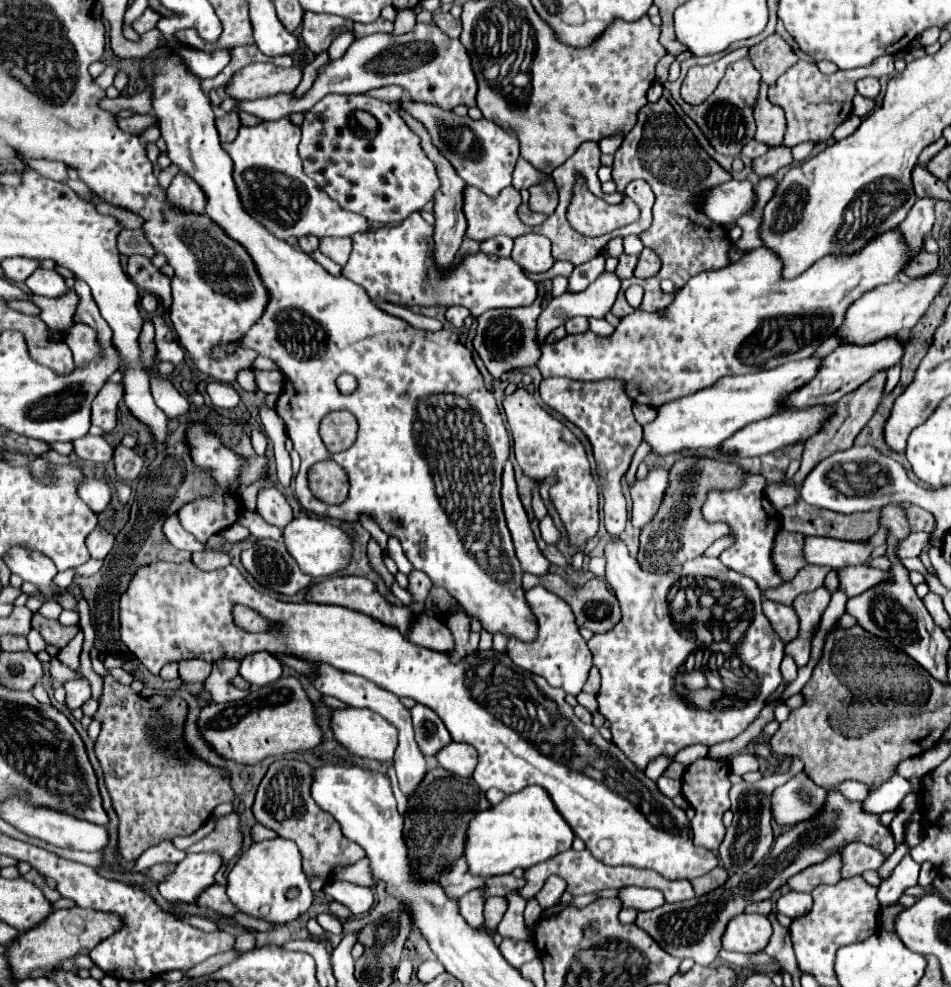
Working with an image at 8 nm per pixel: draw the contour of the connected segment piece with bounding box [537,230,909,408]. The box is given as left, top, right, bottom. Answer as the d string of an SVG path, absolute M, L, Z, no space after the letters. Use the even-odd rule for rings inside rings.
M889 230L871 240L859 254L825 256L795 280L781 280L781 260L771 250L757 248L745 252L741 260L721 270L693 276L683 288L674 288L670 280L662 280L661 289L675 296L663 314L641 312L637 308L633 314L621 318L611 336L597 336L587 330L581 334L567 334L555 344L543 344L537 368L543 378L565 376L583 382L619 378L625 380L625 394L633 402L659 408L673 398L687 396L715 384L721 376L761 372L789 360L809 358L813 350L837 330L845 310L857 298L879 284L889 284L901 272L901 266L907 260L905 256L909 254L901 244L899 232Z

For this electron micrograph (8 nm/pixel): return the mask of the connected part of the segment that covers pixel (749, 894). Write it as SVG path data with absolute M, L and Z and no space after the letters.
M827 790L825 808L813 816L813 820L805 820L803 824L795 824L793 828L785 830L775 840L771 852L753 870L745 874L733 874L725 886L709 892L707 896L699 896L699 902L693 898L677 904L663 904L649 912L639 912L635 924L641 930L649 932L649 936L653 936L653 940L657 940L657 944L671 956L693 958L697 964L709 966L715 962L721 950L721 936L733 916L741 914L749 902L771 898L771 894L781 888L789 876L821 860L827 860L835 848L841 848L849 842L863 842L871 844L873 848L881 848L881 854L887 858L895 850L893 832L881 822L879 814L865 812L863 802L853 802L839 790Z

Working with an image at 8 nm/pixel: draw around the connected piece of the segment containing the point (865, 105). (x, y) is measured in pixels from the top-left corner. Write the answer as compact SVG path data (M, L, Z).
M857 93L852 100L852 114L863 118L874 110L875 105L873 99L859 96Z

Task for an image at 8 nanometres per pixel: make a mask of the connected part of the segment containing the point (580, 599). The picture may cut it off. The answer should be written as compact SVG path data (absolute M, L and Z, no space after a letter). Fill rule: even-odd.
M525 574L525 576L523 576L523 588L525 588L525 590L537 586L537 582L543 584L547 590L555 592L557 596L561 596L561 598L571 606L579 628L589 628L589 630L595 632L595 634L597 634L597 632L609 632L609 630L621 620L619 602L617 602L615 594L609 592L605 580L601 580L601 578L591 578L591 580L589 580L587 584L583 584L583 586L573 586L573 584L567 584L567 582L565 582L561 576L557 576L557 574L545 574L545 576L541 576L541 578L539 578L539 576L533 576L533 574Z

